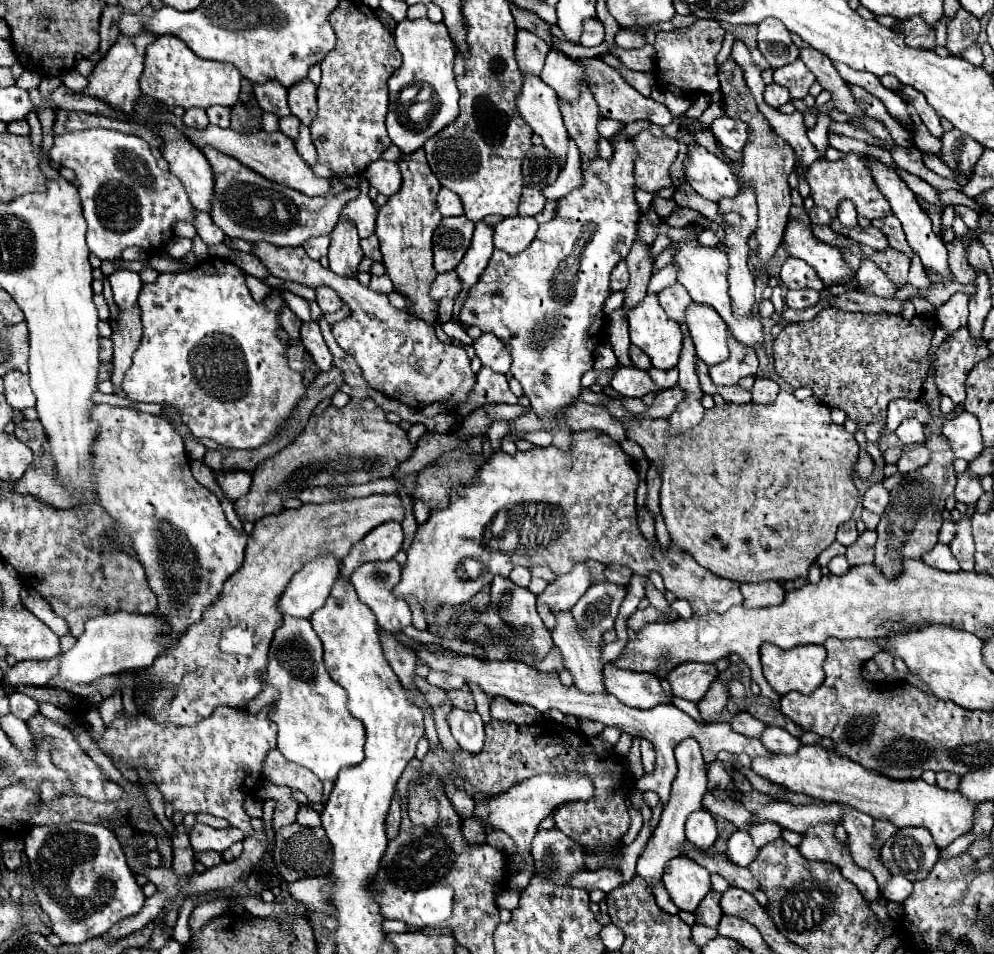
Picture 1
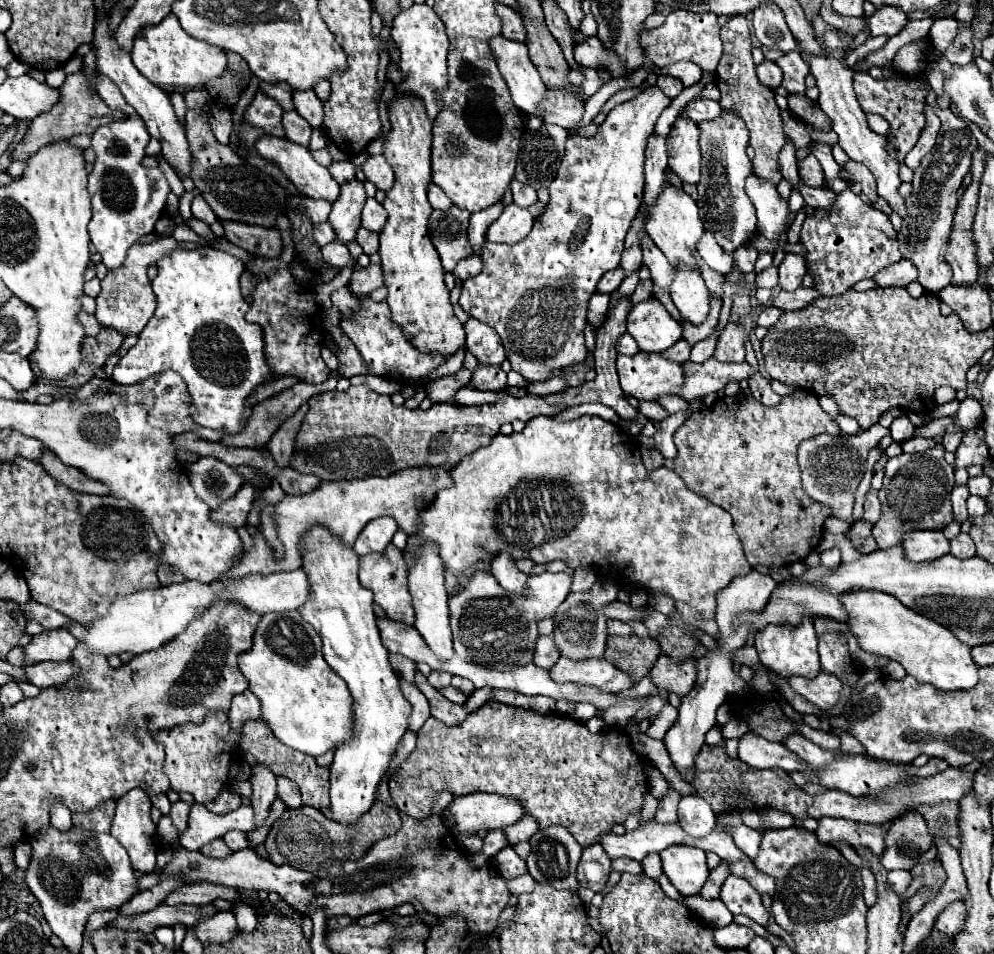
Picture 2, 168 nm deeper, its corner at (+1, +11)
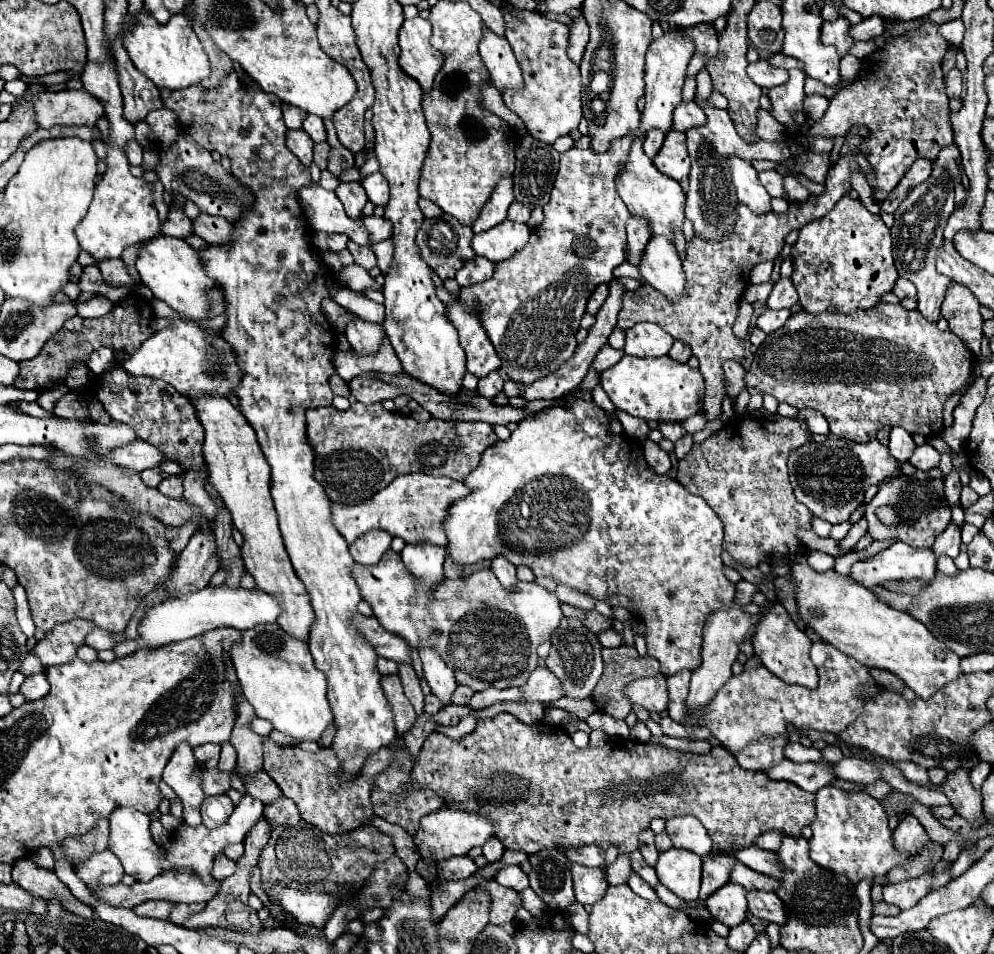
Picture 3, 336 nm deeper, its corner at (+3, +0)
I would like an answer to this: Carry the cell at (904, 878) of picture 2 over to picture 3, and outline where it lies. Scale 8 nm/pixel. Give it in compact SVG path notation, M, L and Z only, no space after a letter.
M925 872L919 878L913 880L905 880L901 884L891 884L891 886L883 886L883 896L887 904L895 904L901 910L913 908L925 894L931 892L931 872Z

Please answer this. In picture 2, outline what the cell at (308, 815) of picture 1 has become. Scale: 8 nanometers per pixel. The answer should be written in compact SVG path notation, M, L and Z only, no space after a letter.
M277 777L277 797L281 801L285 801L287 807L291 807L291 809L299 809L303 805L299 787L287 777Z

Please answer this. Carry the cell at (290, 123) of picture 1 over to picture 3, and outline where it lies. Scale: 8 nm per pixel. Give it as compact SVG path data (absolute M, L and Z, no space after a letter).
M287 130L287 148L299 158L303 166L313 162L313 140L303 130Z

